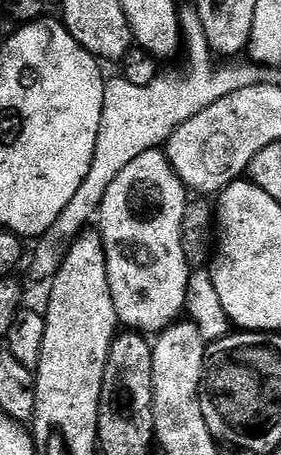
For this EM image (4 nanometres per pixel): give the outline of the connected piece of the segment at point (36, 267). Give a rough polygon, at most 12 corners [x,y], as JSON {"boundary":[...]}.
{"boundary":[[180,22],[186,70],[111,77],[84,184],[33,243],[25,309],[46,315],[70,243],[136,156],[232,96],[258,63],[215,55]]}

